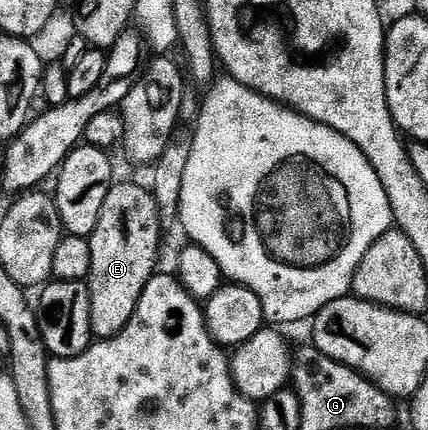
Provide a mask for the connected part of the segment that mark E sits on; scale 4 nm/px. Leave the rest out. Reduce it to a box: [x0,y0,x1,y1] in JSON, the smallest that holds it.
[88,181,164,340]

